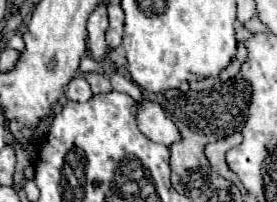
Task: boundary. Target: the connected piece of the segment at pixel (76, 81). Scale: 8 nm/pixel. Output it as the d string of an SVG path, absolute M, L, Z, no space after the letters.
M79 75L79 77L73 77L71 83L67 85L67 97L69 97L71 101L81 101L81 103L85 103L85 101L91 101L91 99L93 99L93 93L91 93L89 83Z

